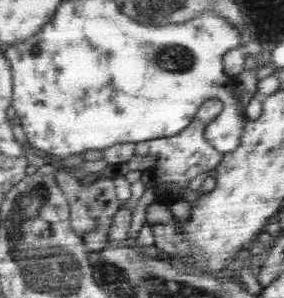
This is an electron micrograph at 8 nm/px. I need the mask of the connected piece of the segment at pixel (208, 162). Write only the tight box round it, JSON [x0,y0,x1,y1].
[135,98,223,204]

